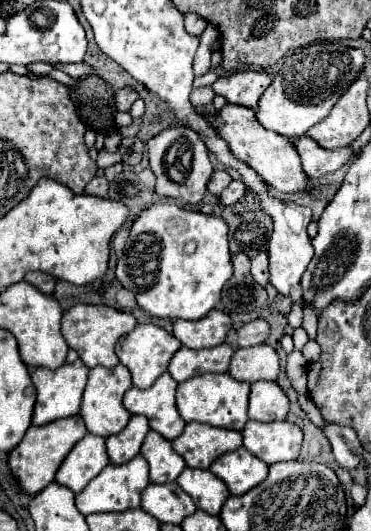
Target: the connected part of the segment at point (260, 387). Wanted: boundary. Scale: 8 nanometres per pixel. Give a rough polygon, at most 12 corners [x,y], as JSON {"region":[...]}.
{"region":[[277,382],[251,384],[249,420],[285,420],[289,398]]}

